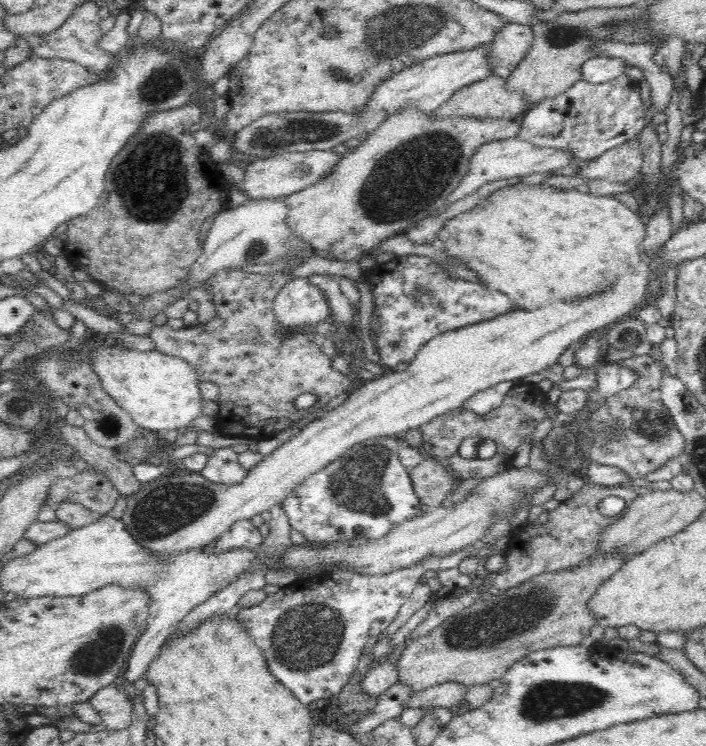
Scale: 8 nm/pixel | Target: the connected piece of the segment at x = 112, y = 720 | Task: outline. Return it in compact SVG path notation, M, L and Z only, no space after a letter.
M117 684L98 690L89 703L102 717L107 729L122 730L130 726L132 718L132 691L120 689Z

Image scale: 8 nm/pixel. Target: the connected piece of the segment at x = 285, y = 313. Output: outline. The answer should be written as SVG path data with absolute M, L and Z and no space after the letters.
M309 277L290 279L276 295L273 306L275 317L286 327L299 328L302 324L318 324L330 319L331 308L324 293L315 284L310 282Z

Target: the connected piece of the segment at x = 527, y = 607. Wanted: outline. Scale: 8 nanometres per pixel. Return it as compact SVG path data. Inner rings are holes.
M602 553L592 562L584 562L578 567L558 570L552 574L540 574L511 589L500 592L491 600L476 602L468 609L447 618L428 634L406 642L400 658L395 662L399 668L399 683L410 685L418 692L444 682L456 682L467 687L500 680L514 662L524 658L530 652L556 648L559 646L580 645L582 638L590 636L590 628L597 624L596 617L587 608L598 586L608 581L626 563L627 554Z

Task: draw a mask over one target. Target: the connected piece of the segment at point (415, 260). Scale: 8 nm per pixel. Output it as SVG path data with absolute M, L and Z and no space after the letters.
M416 254L378 262L365 272L379 321L377 346L384 366L393 371L400 362L410 362L432 338L514 310L510 298L476 282L452 279L428 256Z

